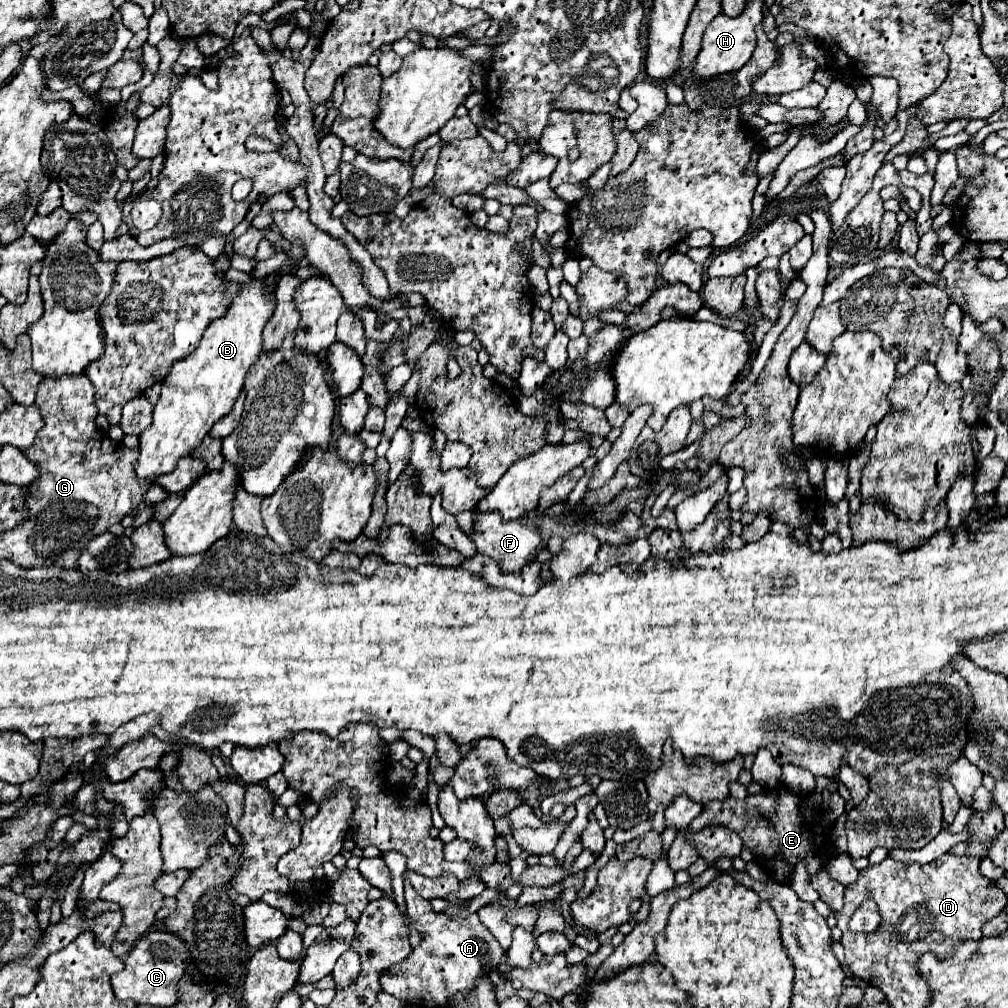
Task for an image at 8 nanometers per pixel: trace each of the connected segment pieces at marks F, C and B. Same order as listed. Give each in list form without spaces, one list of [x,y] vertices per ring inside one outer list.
[[[498,513],[474,515],[474,527],[468,537],[476,543],[476,553],[494,559],[504,573],[518,573],[530,563],[530,557],[542,545],[542,539],[534,527],[524,527],[520,521],[504,521]]]
[[[168,931],[146,933],[124,959],[124,971],[112,975],[114,995],[118,999],[134,999],[136,1003],[148,1003],[154,1007],[172,1007],[178,1003],[178,981],[186,971],[188,949],[184,941]]]
[[[264,279],[242,285],[240,295],[228,307],[226,317],[208,325],[196,351],[176,361],[162,381],[162,395],[154,407],[152,425],[140,435],[138,463],[134,467],[138,481],[154,483],[156,477],[170,473],[180,457],[192,455],[212,425],[228,415],[238,393],[244,387],[248,369],[256,363],[262,349],[262,329],[272,317],[276,299],[264,293]]]

